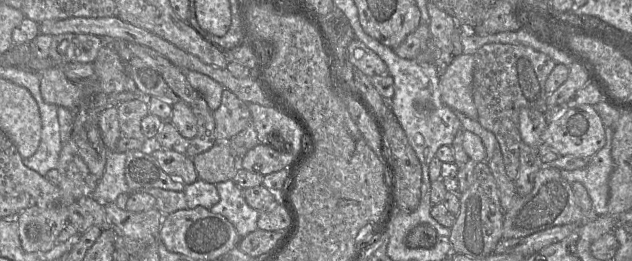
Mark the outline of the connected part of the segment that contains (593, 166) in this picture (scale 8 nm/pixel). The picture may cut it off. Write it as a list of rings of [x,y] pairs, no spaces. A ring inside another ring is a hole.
[[[605,126],[606,144],[589,158],[588,165],[573,171],[560,170],[562,177],[570,184],[579,182],[586,188],[594,212],[600,216],[607,213],[609,200],[609,178],[614,169],[611,155],[612,128]]]

